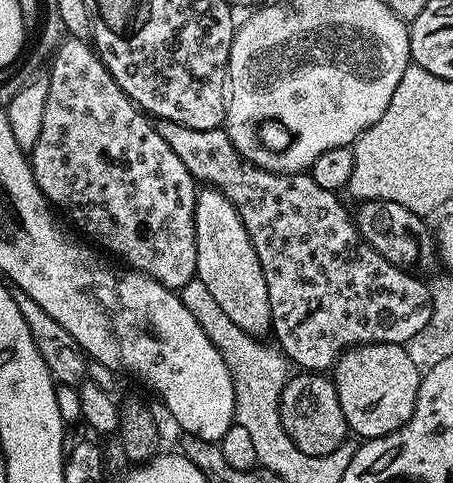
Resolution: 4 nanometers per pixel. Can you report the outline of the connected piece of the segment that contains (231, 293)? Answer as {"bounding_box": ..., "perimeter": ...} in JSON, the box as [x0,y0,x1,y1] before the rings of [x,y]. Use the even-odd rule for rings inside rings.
{"bounding_box":[194,184,272,334],"perimeter":[[[208,184],[203,188],[197,189],[196,192],[196,219],[194,220],[194,228],[196,229],[196,278],[206,286],[206,290],[214,296],[215,303],[230,316],[230,320],[238,327],[244,329],[248,333],[260,334],[263,329],[266,330],[271,327],[272,317],[270,316],[270,296],[266,292],[266,276],[262,276],[262,264],[258,264],[258,252],[254,250],[254,244],[250,238],[250,232],[246,230],[246,224],[243,223],[242,216],[236,210],[236,205],[232,203],[231,199],[225,196],[222,191],[215,186]]]}

